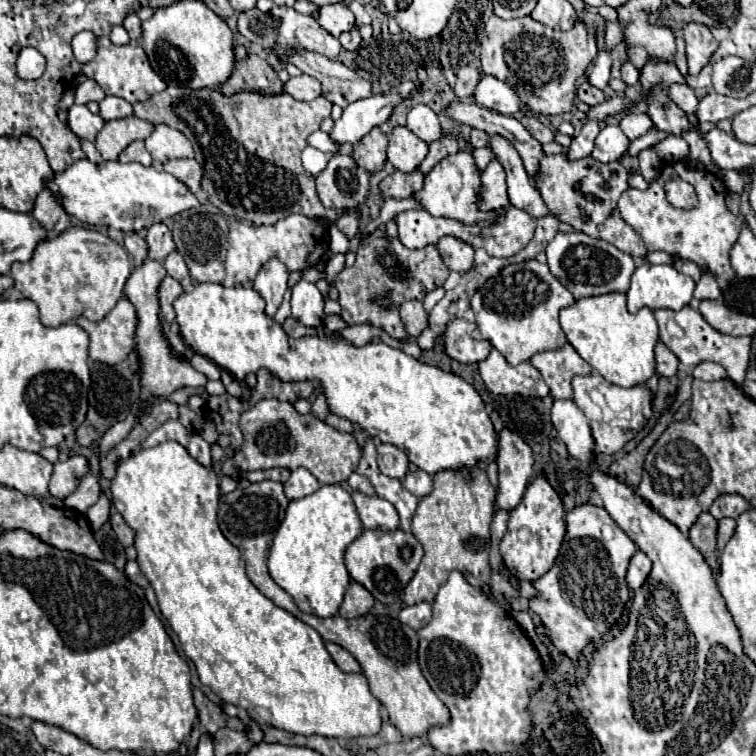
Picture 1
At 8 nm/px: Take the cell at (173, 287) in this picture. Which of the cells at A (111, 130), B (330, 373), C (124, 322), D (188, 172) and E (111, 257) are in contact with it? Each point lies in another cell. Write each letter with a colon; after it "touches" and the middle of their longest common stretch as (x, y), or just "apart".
A: apart
B: touches (173, 306)
C: apart
D: apart
E: apart

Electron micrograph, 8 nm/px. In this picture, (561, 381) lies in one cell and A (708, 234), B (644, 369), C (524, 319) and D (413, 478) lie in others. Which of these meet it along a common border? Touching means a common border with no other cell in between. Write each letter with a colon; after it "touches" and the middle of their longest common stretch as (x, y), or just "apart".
A: apart
B: touches (581, 356)
C: touches (546, 350)
D: apart

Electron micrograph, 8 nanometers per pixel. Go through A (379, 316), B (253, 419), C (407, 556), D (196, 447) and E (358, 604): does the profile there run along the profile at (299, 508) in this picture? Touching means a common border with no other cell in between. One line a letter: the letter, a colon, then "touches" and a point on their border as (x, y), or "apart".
A: apart
B: touches (330, 483)
C: touches (345, 552)
D: apart
E: touches (343, 596)

